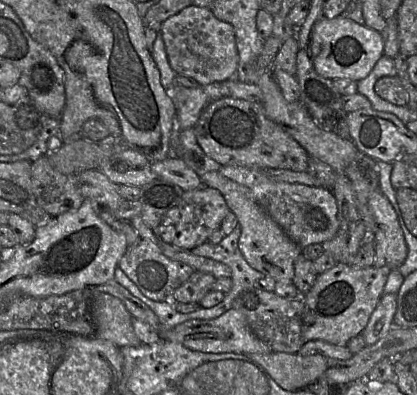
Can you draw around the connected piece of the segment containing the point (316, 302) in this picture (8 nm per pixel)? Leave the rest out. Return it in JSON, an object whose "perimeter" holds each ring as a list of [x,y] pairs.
{"perimeter":[[[337,263],[330,270],[318,275],[313,287],[301,296],[304,305],[304,341],[323,340],[346,346],[352,337],[361,334],[384,295],[384,287],[391,271],[387,266],[357,268],[351,264]]]}

